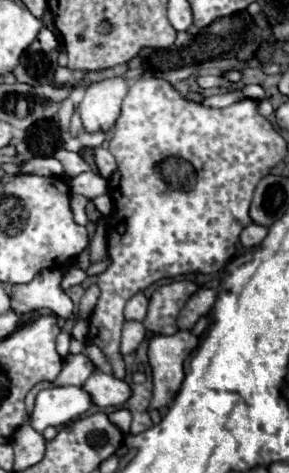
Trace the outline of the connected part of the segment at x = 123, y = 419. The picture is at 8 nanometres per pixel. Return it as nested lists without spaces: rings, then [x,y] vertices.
[[[118,409],[116,415],[110,415],[110,421],[114,425],[118,425],[128,435],[130,433],[130,425],[132,425],[132,413],[128,409]]]

